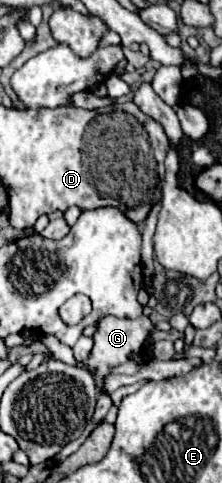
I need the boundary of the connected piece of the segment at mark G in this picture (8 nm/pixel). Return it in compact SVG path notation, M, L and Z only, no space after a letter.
M103 316L99 322L97 322L97 330L93 334L93 340L95 340L95 346L87 358L87 366L89 370L93 372L93 378L95 378L95 384L97 384L97 408L95 408L95 414L93 414L93 420L99 424L103 422L107 410L113 406L113 400L107 392L103 392L103 380L111 374L111 368L115 366L121 366L125 364L127 360L131 360L135 354L141 354L141 348L143 348L143 342L149 334L149 330L153 328L151 320L147 316L139 316L135 320L129 320L129 318L115 318L115 316Z

